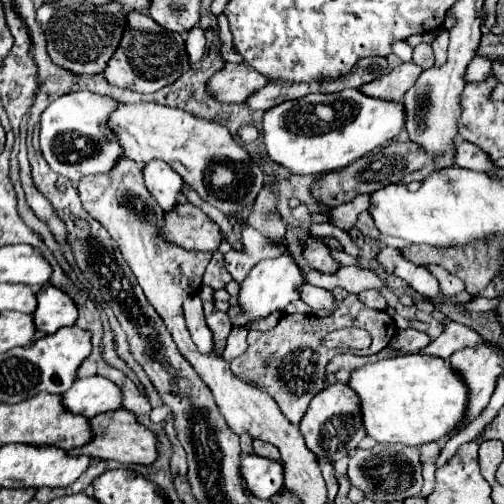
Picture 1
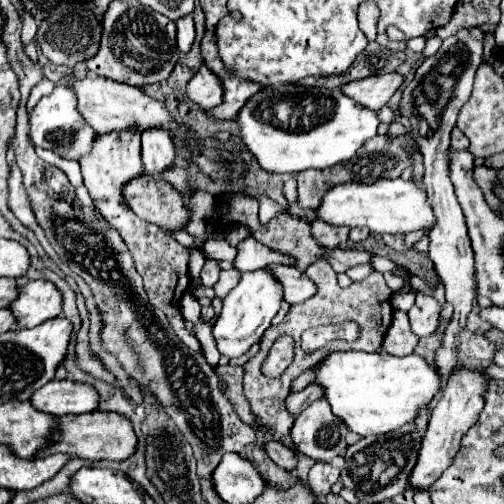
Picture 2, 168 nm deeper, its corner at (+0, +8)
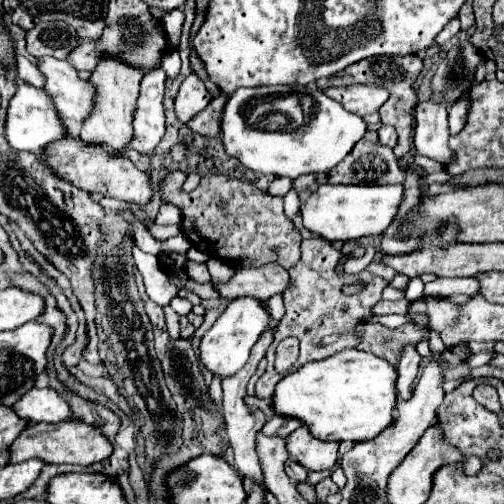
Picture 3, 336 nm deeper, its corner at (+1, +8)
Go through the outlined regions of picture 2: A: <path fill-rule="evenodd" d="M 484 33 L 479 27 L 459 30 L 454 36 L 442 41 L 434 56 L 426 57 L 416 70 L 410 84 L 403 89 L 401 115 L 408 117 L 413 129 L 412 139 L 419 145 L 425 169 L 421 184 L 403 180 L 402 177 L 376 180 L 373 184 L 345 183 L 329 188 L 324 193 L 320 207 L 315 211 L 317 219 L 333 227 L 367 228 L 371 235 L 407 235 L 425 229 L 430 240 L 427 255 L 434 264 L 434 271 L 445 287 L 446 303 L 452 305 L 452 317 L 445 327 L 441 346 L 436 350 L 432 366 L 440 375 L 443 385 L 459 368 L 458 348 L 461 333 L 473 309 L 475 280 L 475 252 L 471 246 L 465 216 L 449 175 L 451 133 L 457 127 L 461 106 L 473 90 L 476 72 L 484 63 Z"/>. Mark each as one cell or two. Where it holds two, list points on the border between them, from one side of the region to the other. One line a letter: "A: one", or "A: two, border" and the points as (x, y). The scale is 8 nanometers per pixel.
A: two, border (419, 185), (427, 196), (427, 202), (434, 216), (432, 226), (428, 231)

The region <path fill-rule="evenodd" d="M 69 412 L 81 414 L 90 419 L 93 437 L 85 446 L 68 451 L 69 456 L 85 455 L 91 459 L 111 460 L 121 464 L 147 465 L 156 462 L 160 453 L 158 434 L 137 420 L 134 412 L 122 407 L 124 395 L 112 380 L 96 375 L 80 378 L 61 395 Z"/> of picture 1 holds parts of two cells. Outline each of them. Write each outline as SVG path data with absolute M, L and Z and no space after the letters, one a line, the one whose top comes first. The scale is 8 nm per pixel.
M96 375L80 378L61 395L69 412L92 419L104 412L122 407L124 395L121 388L112 380Z
M120 407L118 410L104 412L90 419L90 426L93 432L92 441L85 446L68 451L69 456L85 455L91 459L114 460L121 464L144 464L147 466L159 458L158 434L139 422L134 412L130 410Z

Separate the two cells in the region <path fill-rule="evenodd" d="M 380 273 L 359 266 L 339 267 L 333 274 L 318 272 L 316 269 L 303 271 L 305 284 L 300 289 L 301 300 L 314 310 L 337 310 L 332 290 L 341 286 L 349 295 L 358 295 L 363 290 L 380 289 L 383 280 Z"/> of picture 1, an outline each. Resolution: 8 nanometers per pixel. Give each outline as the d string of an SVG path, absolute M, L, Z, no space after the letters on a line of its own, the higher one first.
M355 265L339 267L339 270L333 274L318 272L316 269L309 272L303 271L305 283L330 291L341 286L349 295L358 295L363 290L383 287L383 280L379 274Z
M311 283L303 284L300 289L300 296L301 300L314 310L330 310L333 313L338 308L332 291L319 288L319 286L314 286Z

